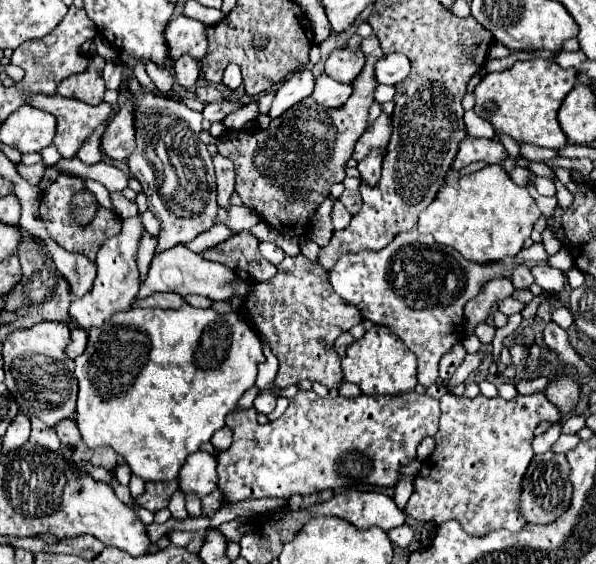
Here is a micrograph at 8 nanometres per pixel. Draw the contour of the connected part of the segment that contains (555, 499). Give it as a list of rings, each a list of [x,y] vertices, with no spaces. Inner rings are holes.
[[[545,452],[539,458],[535,458],[525,474],[523,480],[523,492],[521,492],[521,512],[531,524],[551,524],[555,522],[571,504],[571,480],[569,480],[569,464],[565,454],[555,454],[555,452]],[[539,466],[539,494],[533,492],[533,472]]]

